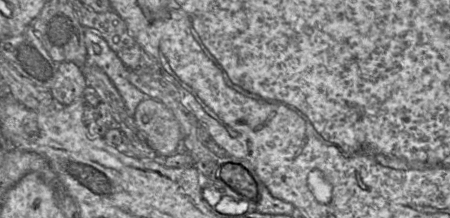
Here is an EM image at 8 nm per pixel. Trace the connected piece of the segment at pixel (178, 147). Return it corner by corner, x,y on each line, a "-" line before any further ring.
145,98
138,104
133,118
158,159
185,152
179,122
160,101

